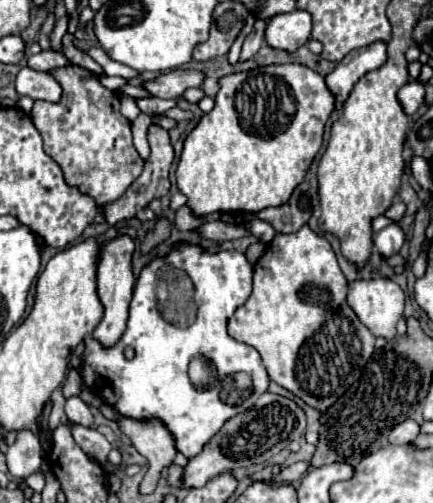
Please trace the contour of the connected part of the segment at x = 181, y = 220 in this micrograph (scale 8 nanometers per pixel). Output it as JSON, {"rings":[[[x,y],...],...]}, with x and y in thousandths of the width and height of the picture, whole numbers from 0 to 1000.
{"rings":[[[418,410],[418,414],[404,421],[404,449],[409,449],[413,457],[446,457],[446,453],[455,453],[455,449],[469,445],[469,441],[508,435],[508,429],[508,423],[497,423],[478,429],[478,433],[450,433],[432,410]]]}

